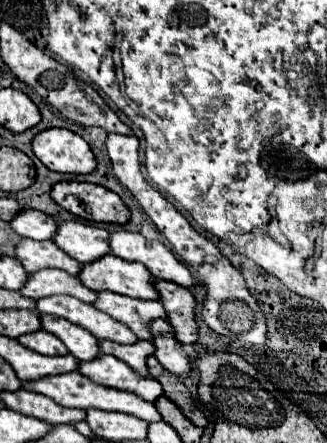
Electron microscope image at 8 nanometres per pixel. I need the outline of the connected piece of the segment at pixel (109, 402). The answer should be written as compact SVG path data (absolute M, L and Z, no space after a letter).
M79 371L61 373L61 375L49 375L49 377L43 377L43 379L37 379L37 381L21 381L21 387L23 387L23 389L29 389L29 391L35 391L35 393L43 393L43 395L51 397L55 403L63 405L63 407L79 407L79 409L95 407L95 409L101 409L101 411L121 411L121 413L129 413L129 415L135 415L135 417L147 421L147 423L151 423L151 421L161 421L161 415L159 415L159 411L155 409L153 403L143 401L143 399L139 399L137 395L131 395L131 393L127 393L127 391L107 389L107 387L103 387L103 385L97 385L97 383L93 383L89 377L81 375Z

